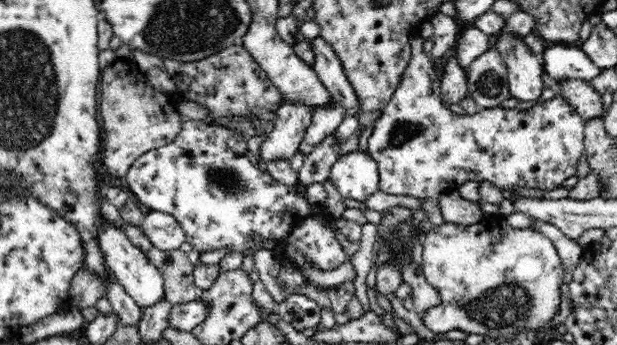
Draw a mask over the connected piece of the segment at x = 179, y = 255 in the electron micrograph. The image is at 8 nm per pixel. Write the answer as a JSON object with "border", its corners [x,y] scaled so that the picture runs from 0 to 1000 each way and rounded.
{"border":[[[246,716],[237,742],[251,774],[256,774],[267,812],[267,867],[272,878],[301,881],[323,864],[329,841],[316,826],[316,771],[305,751],[303,730],[293,722],[267,728]]]}

